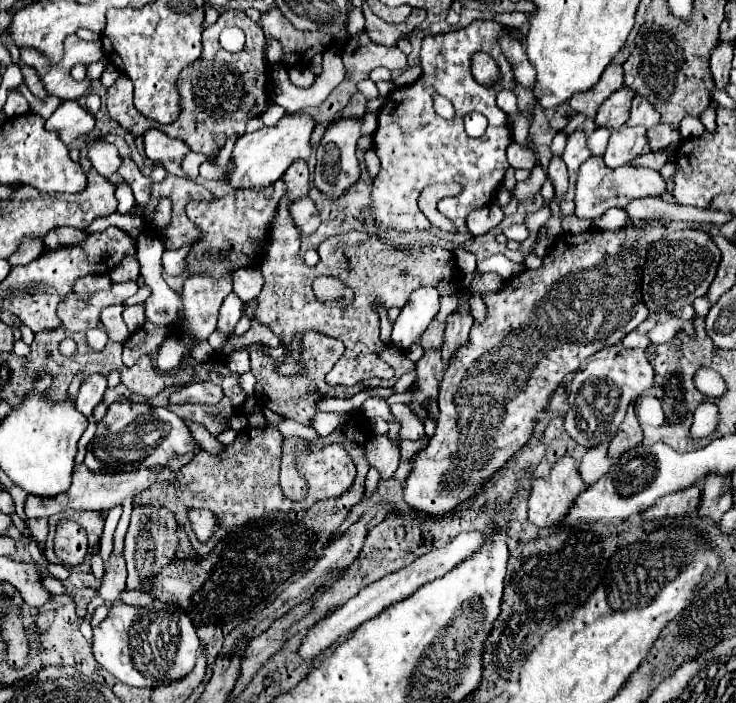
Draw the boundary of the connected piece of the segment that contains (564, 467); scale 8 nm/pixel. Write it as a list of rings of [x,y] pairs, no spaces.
[[[560,457],[546,477],[536,477],[528,501],[528,519],[536,527],[552,527],[564,519],[572,499],[586,491],[572,457]]]

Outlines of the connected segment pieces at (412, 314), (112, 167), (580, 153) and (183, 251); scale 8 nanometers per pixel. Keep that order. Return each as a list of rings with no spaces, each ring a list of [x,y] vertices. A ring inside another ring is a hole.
[[[422,287],[420,291],[412,293],[412,299],[400,311],[394,329],[392,329],[392,343],[406,351],[420,341],[424,331],[428,329],[430,321],[440,309],[440,297],[436,289]]]
[[[104,139],[98,141],[98,143],[92,143],[92,147],[88,151],[88,157],[92,161],[92,167],[104,177],[110,177],[110,175],[118,173],[120,165],[122,165],[122,157],[120,157],[116,145],[112,145]]]
[[[582,131],[578,133],[572,133],[568,137],[568,143],[566,143],[566,149],[564,149],[564,155],[562,155],[562,161],[566,163],[568,171],[576,173],[580,169],[580,165],[590,157],[590,151],[586,149],[586,135]]]
[[[188,245],[172,251],[164,251],[162,255],[162,269],[164,275],[182,275],[186,271],[186,255],[188,255]]]

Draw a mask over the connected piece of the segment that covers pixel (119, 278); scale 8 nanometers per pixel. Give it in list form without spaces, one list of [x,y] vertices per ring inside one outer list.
[[[126,259],[120,267],[116,267],[116,271],[112,271],[110,279],[114,283],[128,283],[128,281],[138,281],[138,275],[140,275],[140,265],[134,259]]]

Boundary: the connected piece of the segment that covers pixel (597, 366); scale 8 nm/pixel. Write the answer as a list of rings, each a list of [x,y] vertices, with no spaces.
[[[612,345],[598,351],[588,363],[574,375],[568,387],[566,399],[566,433],[580,445],[592,449],[608,443],[616,437],[628,405],[654,387],[654,369],[642,349],[626,349],[624,345]]]

